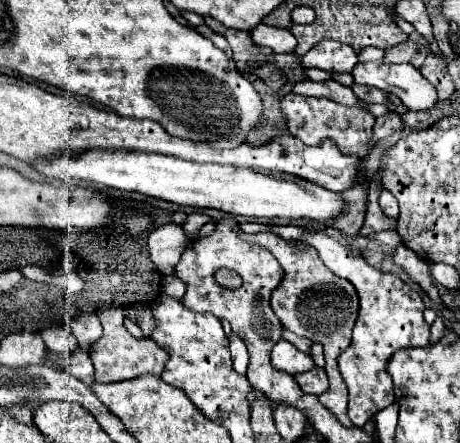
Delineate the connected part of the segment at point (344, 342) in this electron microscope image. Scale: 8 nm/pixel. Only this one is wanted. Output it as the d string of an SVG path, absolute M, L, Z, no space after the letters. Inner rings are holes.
M271 231L247 235L247 237L249 237L249 241L257 241L261 245L265 245L265 249L269 249L277 257L277 261L281 263L281 267L285 271L283 281L271 295L273 311L277 313L283 327L297 335L311 339L313 343L321 343L325 349L325 361L327 361L325 371L329 377L329 389L327 389L327 393L319 395L319 401L343 425L353 425L351 419L347 417L347 385L339 373L337 357L349 347L351 329L357 319L359 297L357 297L355 287L347 279L341 279L333 271L329 271L325 267L325 263L319 259L319 253L301 241L285 241Z

